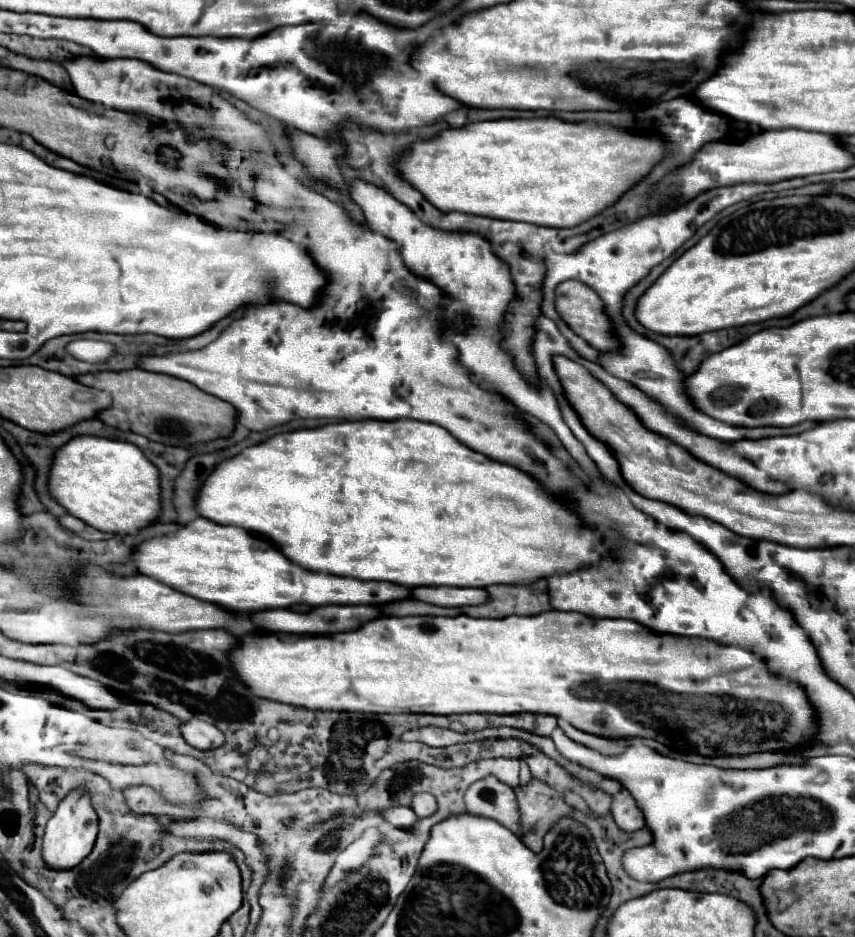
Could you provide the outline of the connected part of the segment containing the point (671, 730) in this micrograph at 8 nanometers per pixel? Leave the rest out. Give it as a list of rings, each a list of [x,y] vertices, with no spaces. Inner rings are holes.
[[[544,611],[540,615],[532,615],[532,617],[518,617],[518,615],[510,615],[504,619],[474,619],[468,615],[458,615],[458,617],[380,617],[380,621],[368,621],[368,625],[362,625],[360,629],[352,631],[352,633],[336,633],[336,635],[288,635],[286,641],[278,639],[274,633],[260,633],[260,635],[252,635],[252,637],[244,637],[238,649],[232,649],[232,661],[236,661],[236,673],[240,673],[240,677],[244,677],[244,683],[256,693],[256,697],[270,697],[272,701],[284,701],[288,705],[296,705],[296,707],[306,707],[306,709],[346,709],[346,711],[358,711],[358,713],[434,713],[434,715],[452,715],[452,713],[496,713],[496,715],[514,715],[514,713],[540,713],[540,715],[554,715],[554,717],[562,717],[566,719],[572,727],[584,731],[584,733],[592,733],[598,737],[612,737],[612,739],[630,739],[630,737],[644,737],[644,739],[654,739],[658,743],[670,745],[674,749],[680,751],[688,751],[688,753],[698,753],[704,757],[732,757],[732,755],[750,755],[750,753],[776,753],[782,751],[782,745],[792,745],[792,749],[796,747],[806,747],[812,741],[811,737],[818,729],[818,724],[815,716],[815,711],[812,708],[812,713],[806,714],[804,707],[802,707],[802,693],[798,693],[798,689],[802,689],[806,693],[806,689],[800,683],[794,681],[786,681],[784,677],[776,677],[772,665],[768,661],[764,661],[764,657],[760,657],[754,651],[748,649],[740,649],[734,645],[720,645],[716,641],[704,641],[704,639],[696,639],[696,637],[676,637],[676,635],[664,635],[664,633],[654,633],[652,629],[636,623],[636,621],[628,621],[628,619],[596,619],[596,617],[588,617],[584,613],[576,613],[576,611]],[[762,703],[766,703],[768,707],[768,733],[754,733],[754,731],[766,731],[766,707],[762,707]]]

